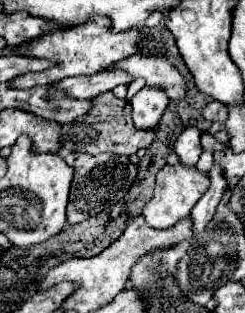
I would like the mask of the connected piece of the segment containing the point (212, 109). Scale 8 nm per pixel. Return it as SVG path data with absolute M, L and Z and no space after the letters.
M212 101L212 103L208 103L204 107L204 119L210 121L210 123L224 125L226 123L226 117L228 117L228 109L222 103L218 103L218 101Z

